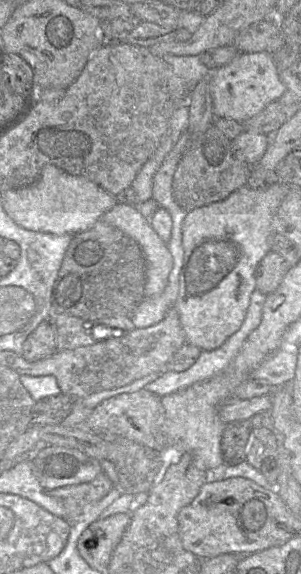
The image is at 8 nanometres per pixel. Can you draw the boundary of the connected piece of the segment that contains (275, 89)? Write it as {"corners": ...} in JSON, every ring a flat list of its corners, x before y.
{"corners":[[239,53,229,64,210,74,212,109,215,118,233,119,244,124,285,92,285,85,273,60,273,53]]}

